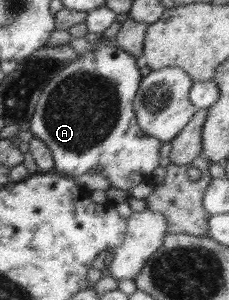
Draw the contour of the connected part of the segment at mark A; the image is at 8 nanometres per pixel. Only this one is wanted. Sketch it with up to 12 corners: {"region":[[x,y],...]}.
{"region":[[102,36],[45,85],[30,130],[56,173],[158,177],[141,62]]}

